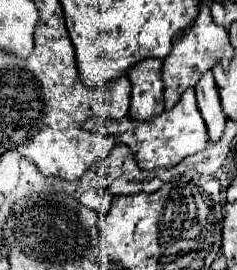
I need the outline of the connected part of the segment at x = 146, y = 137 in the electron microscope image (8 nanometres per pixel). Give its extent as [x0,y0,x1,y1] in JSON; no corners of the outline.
[83,89,209,169]

